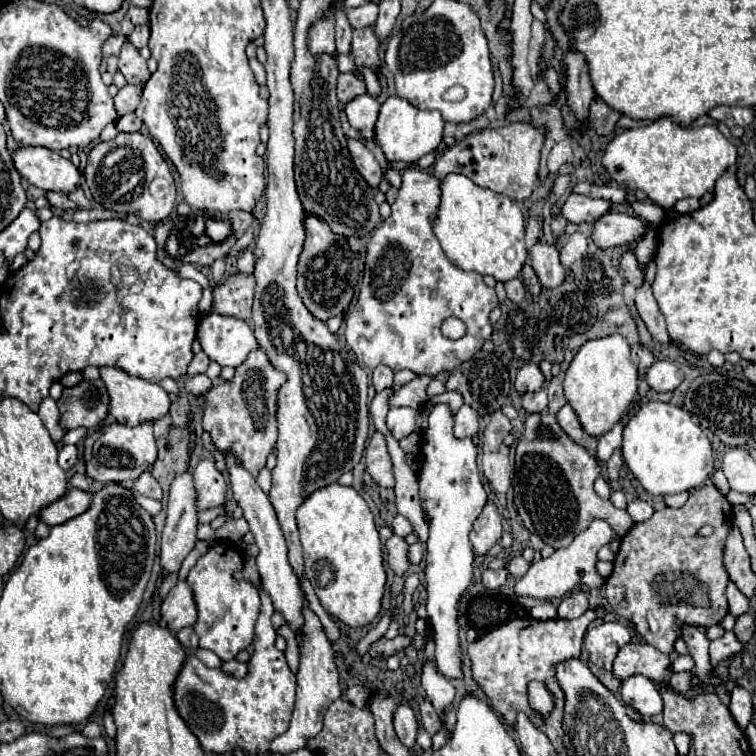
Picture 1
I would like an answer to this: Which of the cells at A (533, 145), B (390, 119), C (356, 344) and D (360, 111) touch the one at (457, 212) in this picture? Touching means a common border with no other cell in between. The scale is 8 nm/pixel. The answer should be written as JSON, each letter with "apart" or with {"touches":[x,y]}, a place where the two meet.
{"A":{"touches":[480,186]},"B":"apart","C":{"touches":[440,243]},"D":"apart"}

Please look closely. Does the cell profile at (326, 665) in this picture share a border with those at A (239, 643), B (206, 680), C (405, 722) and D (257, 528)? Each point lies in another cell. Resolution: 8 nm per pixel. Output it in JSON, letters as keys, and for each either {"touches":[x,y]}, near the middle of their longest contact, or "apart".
{"A":"apart","B":{"touches":[290,717]},"C":"apart","D":{"touches":[303,618]}}

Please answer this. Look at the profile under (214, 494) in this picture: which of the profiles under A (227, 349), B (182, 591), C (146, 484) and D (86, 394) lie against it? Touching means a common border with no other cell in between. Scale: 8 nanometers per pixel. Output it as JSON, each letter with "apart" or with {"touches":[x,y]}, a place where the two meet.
{"A":"apart","B":"apart","C":"apart","D":"apart"}

